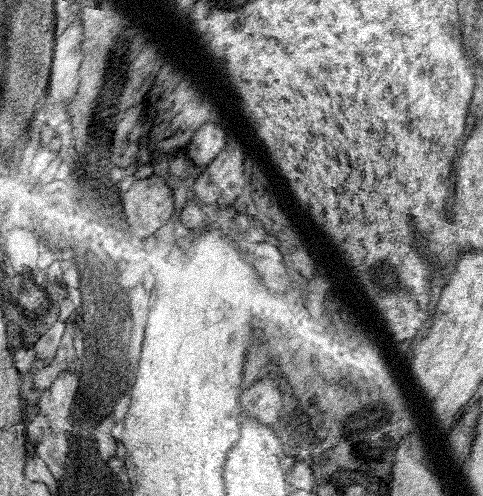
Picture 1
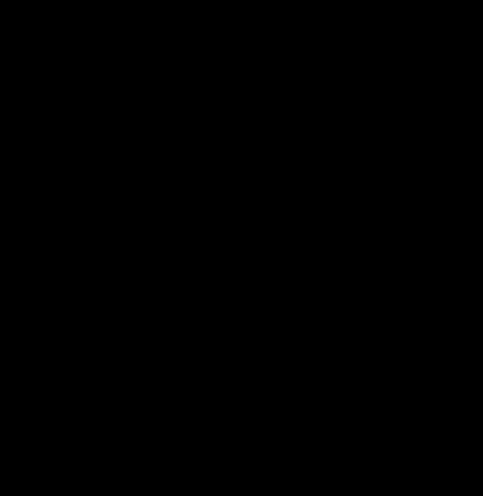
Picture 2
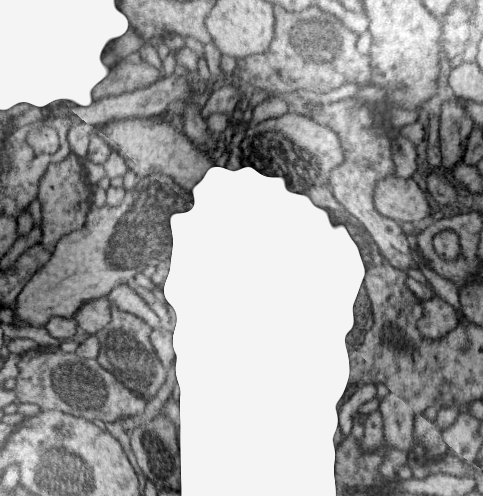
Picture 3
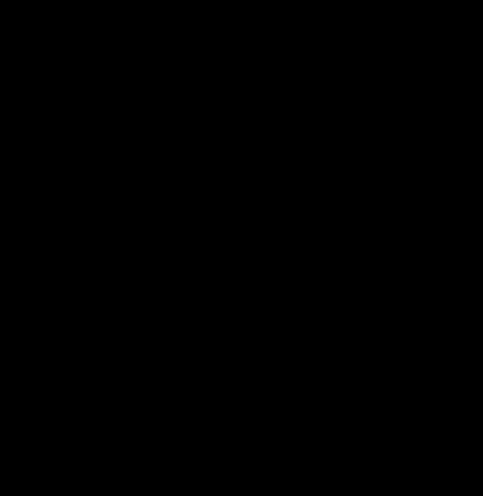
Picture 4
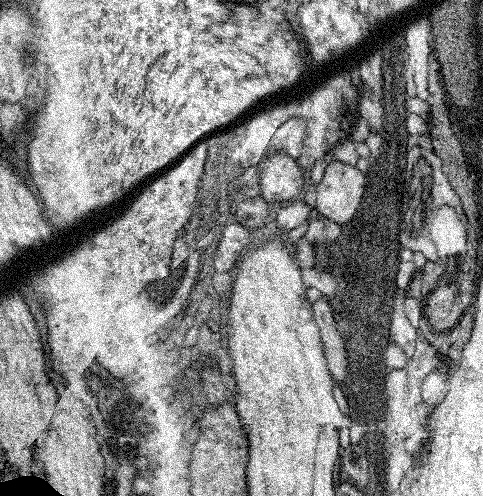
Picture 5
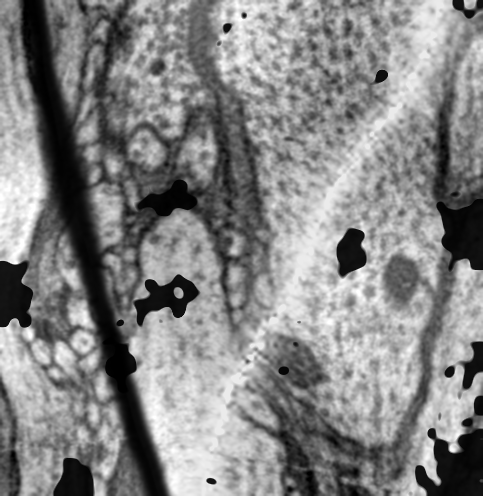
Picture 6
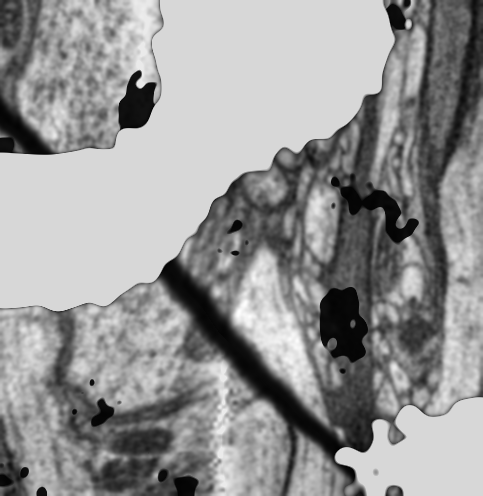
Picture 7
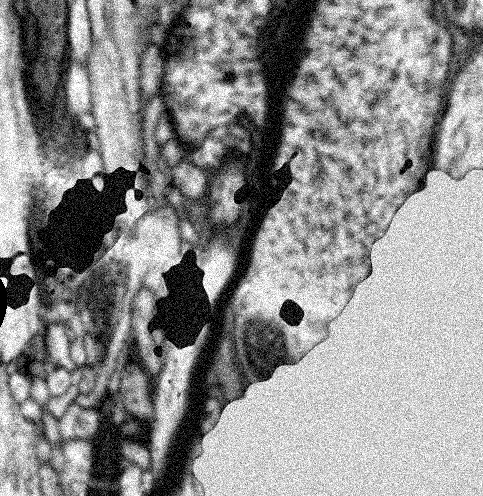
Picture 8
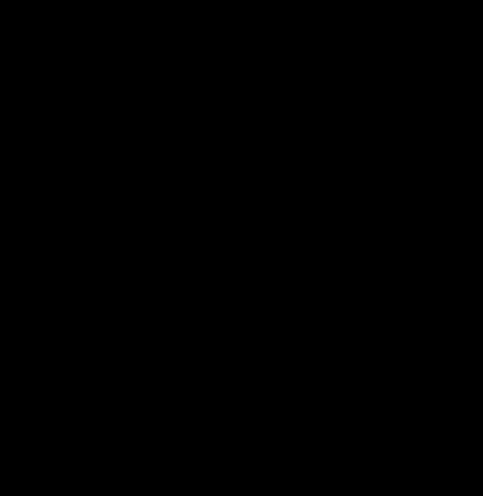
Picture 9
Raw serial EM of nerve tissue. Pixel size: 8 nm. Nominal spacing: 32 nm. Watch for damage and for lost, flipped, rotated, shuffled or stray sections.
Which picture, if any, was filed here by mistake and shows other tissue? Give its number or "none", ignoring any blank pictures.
3

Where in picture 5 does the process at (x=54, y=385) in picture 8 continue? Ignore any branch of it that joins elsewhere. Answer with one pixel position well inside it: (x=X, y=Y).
(x=427, y=357)

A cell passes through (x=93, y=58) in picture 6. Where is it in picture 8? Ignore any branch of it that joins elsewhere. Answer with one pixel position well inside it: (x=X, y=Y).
(x=151, y=62)

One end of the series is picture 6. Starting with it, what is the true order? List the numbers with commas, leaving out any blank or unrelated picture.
6, 8, 7, 1, 5

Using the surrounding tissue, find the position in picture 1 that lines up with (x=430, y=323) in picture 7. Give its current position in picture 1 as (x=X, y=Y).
(x=13, y=291)

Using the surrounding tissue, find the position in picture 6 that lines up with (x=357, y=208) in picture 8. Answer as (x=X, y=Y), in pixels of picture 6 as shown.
(x=377, y=203)

